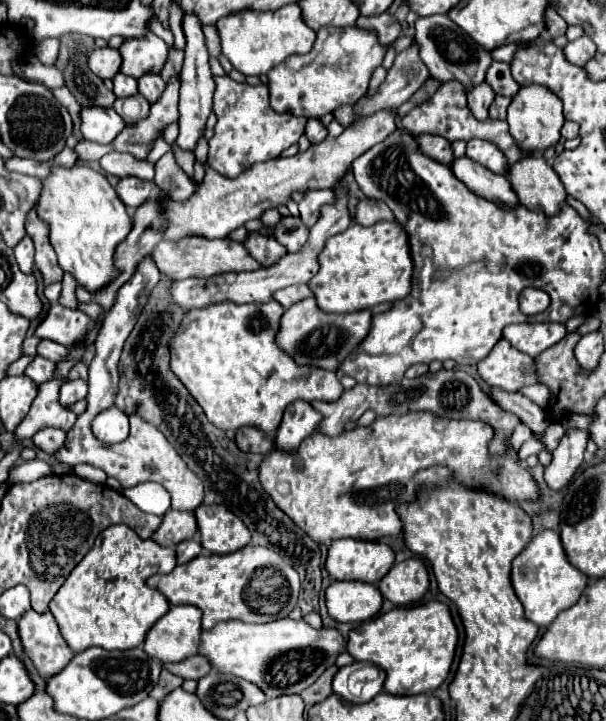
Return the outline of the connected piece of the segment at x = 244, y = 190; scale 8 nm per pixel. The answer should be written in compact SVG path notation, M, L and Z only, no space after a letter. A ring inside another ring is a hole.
M382 109L382 113L372 113L356 121L354 125L346 127L338 137L326 137L326 141L318 145L310 145L304 153L294 157L276 157L272 161L254 163L246 169L240 177L228 179L222 177L212 167L206 169L204 181L198 185L196 193L184 201L166 201L166 217L170 221L164 237L166 239L180 239L184 235L202 235L208 239L228 237L234 229L244 227L252 219L260 219L266 209L286 205L296 191L310 191L310 189L332 189L344 179L350 171L354 159L366 153L372 145L384 141L396 127L396 111Z

